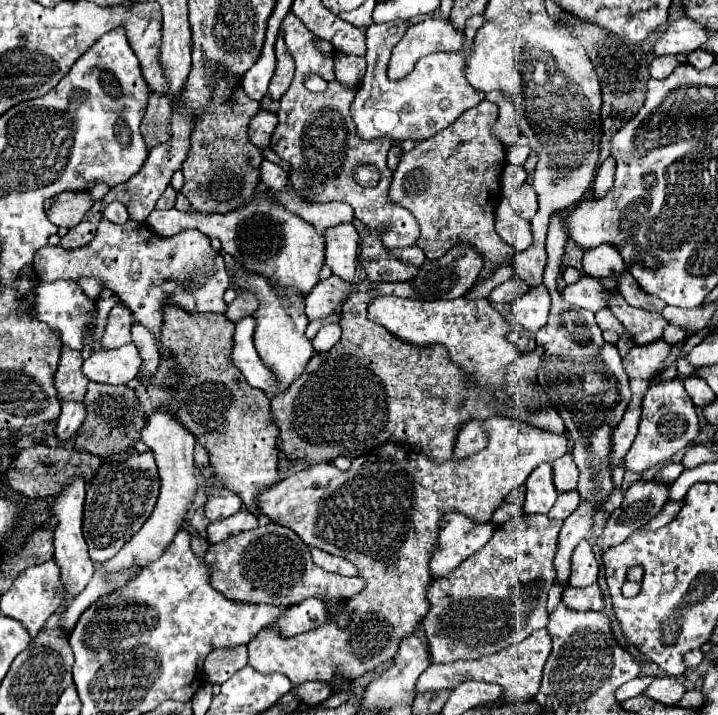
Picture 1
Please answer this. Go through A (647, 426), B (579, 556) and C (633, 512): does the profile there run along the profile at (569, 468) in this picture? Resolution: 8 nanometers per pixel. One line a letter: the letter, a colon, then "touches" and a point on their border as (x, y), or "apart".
A: apart
B: apart
C: apart

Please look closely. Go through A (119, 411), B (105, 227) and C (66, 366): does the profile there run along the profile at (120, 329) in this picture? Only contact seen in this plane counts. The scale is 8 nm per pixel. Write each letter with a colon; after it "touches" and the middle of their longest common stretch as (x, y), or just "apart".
A: apart
B: touches (129, 310)
C: apart

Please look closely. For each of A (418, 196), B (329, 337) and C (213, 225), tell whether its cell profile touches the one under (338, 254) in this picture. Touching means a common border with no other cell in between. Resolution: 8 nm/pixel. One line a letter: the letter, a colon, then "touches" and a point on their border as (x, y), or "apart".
A: apart
B: apart
C: touches (325, 247)

